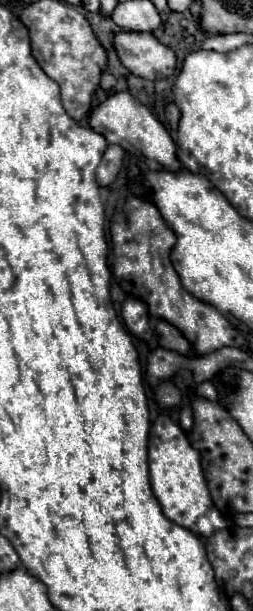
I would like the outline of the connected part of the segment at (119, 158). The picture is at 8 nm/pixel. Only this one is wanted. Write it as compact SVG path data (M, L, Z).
M111 144L111 146L105 150L103 160L101 160L99 168L97 168L97 184L99 184L101 188L107 188L107 186L117 178L119 170L121 170L121 166L123 166L123 158L125 158L125 152L123 152L121 146Z

